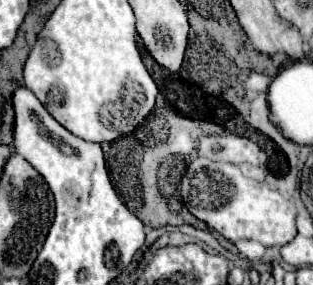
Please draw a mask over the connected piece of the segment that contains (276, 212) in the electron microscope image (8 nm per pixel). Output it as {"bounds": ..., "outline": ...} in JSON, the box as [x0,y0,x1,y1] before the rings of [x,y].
{"bounds":[181,159,297,247],"outline":[[[195,159],[183,177],[181,197],[185,207],[199,221],[205,221],[231,243],[237,243],[239,239],[253,239],[265,247],[283,247],[297,235],[295,205],[281,193],[269,189],[267,183],[245,177],[241,169],[231,163]]]}

